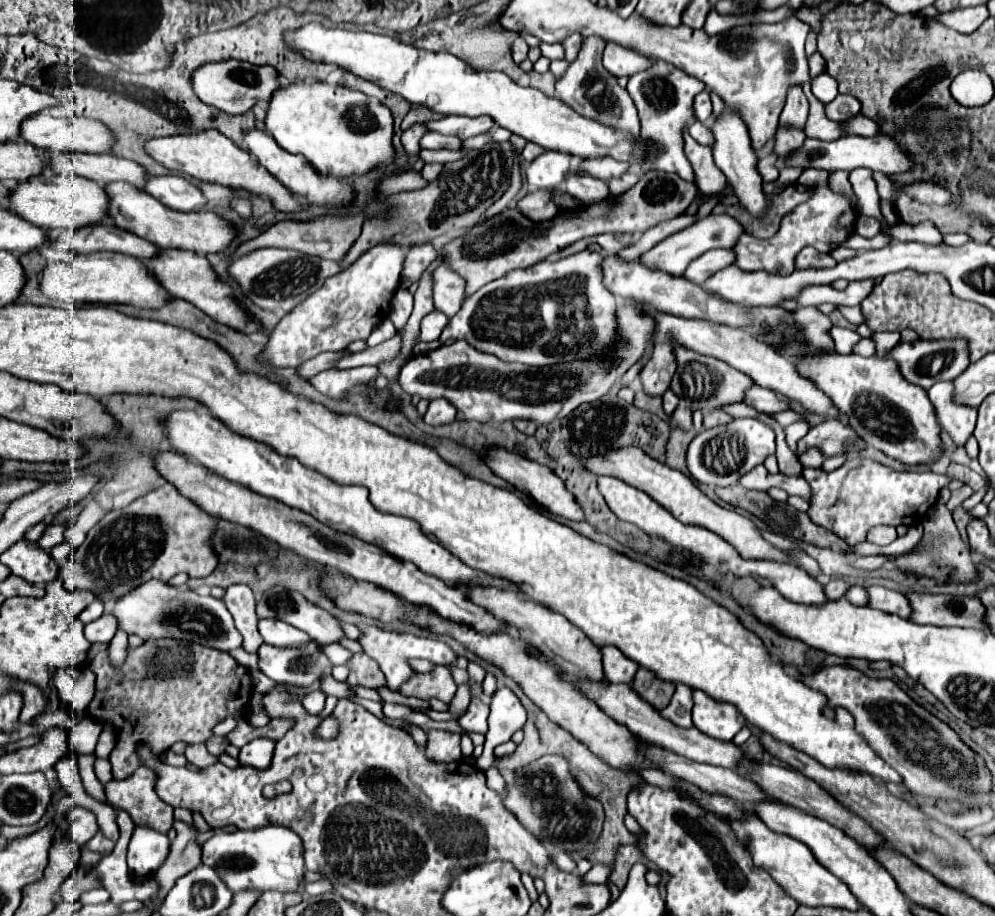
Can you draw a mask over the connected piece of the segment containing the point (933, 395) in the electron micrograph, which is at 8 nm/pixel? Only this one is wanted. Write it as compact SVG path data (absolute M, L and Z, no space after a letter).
M936 382L928 390L928 396L936 408L942 430L948 432L956 444L964 446L974 432L978 414L976 414L976 408L956 404L952 398L952 390L954 390L952 382Z

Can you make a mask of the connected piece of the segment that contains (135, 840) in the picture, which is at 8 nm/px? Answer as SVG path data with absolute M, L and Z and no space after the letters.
M136 826L128 846L128 866L134 876L152 876L168 856L170 840L150 826Z

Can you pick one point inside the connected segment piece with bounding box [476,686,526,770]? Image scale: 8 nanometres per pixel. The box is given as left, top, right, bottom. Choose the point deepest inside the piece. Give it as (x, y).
(507, 715)

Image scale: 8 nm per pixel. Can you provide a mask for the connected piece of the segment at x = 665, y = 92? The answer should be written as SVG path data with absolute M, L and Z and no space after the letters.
M646 56L648 60L652 60L652 66L646 68L644 72L636 72L630 76L628 80L628 92L638 108L638 116L640 116L640 124L642 124L642 132L644 138L650 138L658 144L662 144L662 152L656 158L656 162L646 162L642 166L642 172L648 170L660 170L666 173L678 174L682 180L694 182L694 170L688 158L684 156L684 142L682 142L682 128L694 118L692 114L692 100L698 92L704 90L704 84L698 82L696 78L684 74L682 70L678 70L676 66L666 64L664 60Z

